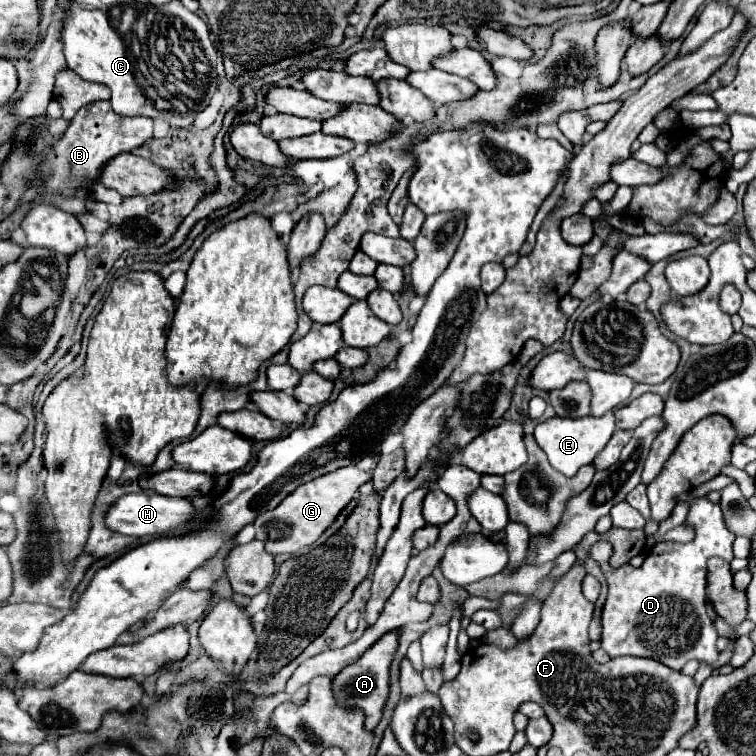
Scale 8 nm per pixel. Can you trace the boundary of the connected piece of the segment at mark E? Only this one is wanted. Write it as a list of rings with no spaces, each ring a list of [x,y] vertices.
[[[609,412],[609,414],[603,414],[601,418],[585,416],[585,418],[575,418],[575,420],[555,416],[537,424],[533,436],[537,444],[545,450],[551,466],[565,476],[573,476],[581,466],[593,462],[593,458],[605,448],[613,432],[615,432],[615,416],[613,412]]]

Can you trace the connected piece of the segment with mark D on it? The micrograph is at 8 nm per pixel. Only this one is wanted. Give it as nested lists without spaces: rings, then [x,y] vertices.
[[[681,494],[679,502],[689,502],[685,524],[695,530],[691,542],[659,542],[639,568],[631,564],[601,568],[609,586],[603,606],[601,648],[611,658],[625,654],[653,658],[677,672],[693,658],[705,664],[715,664],[719,658],[719,634],[705,610],[705,574],[709,558],[733,558],[731,544],[735,536],[727,530],[719,504],[707,498],[693,498],[691,494]]]

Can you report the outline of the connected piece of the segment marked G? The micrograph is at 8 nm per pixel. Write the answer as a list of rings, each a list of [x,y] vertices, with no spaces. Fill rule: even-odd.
[[[345,466],[341,470],[323,474],[321,478],[299,486],[293,494],[289,494],[277,508],[259,514],[255,520],[257,540],[265,544],[265,550],[269,554],[295,554],[303,546],[313,544],[325,528],[337,518],[337,514],[351,502],[357,488],[371,480],[371,474],[365,474],[357,470],[355,466]]]

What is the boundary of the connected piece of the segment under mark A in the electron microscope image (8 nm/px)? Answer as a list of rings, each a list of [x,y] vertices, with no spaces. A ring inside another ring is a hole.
[[[389,632],[389,634],[381,636],[365,654],[361,654],[361,658],[357,658],[357,662],[345,666],[345,670],[341,670],[337,676],[333,676],[331,690],[333,690],[337,704],[347,710],[355,710],[355,708],[363,710],[365,730],[373,730],[381,718],[381,710],[383,710],[387,694],[389,694],[389,664],[391,664],[391,656],[393,656],[395,648],[397,648],[397,632]]]

